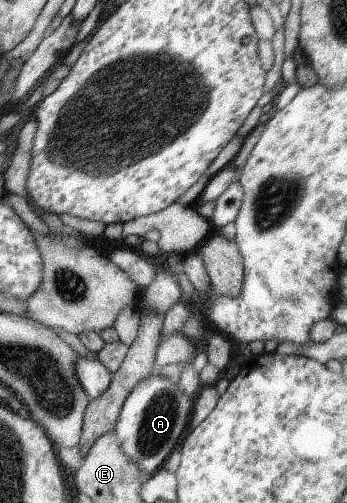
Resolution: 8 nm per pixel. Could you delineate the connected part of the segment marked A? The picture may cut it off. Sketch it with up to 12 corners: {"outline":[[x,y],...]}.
{"outline":[[157,372],[134,387],[117,426],[122,452],[154,472],[192,402]]}

